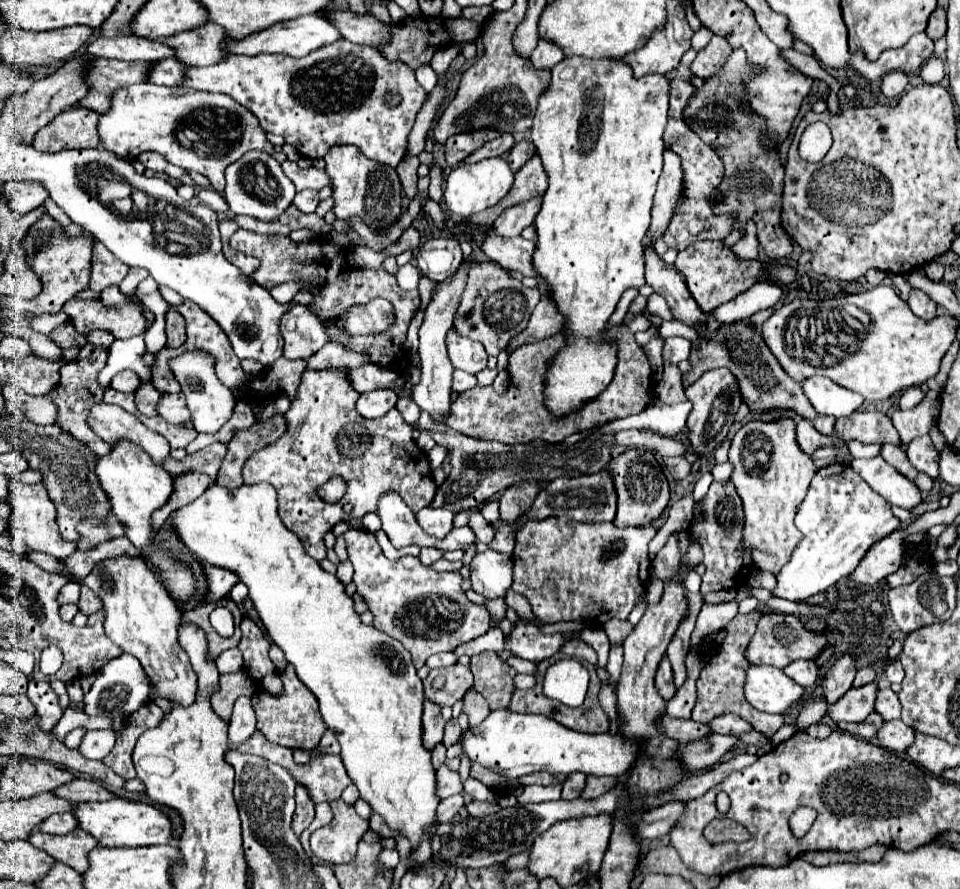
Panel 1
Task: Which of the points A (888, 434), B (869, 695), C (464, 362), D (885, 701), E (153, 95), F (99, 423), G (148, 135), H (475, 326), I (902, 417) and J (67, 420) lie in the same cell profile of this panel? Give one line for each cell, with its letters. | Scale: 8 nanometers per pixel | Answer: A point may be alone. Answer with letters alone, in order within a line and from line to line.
A
B
C
D
E G
F
H
I
J

